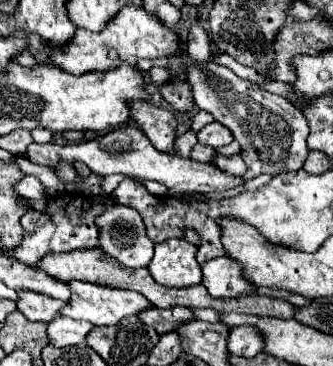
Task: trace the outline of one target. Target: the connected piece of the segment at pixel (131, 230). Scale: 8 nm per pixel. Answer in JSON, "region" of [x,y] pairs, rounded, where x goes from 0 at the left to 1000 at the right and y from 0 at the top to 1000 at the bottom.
{"region":[[[327,557],[327,574],[291,596],[303,623],[303,678],[381,732],[435,732],[459,705],[459,661],[435,645],[435,617],[411,579],[375,563]]]}

